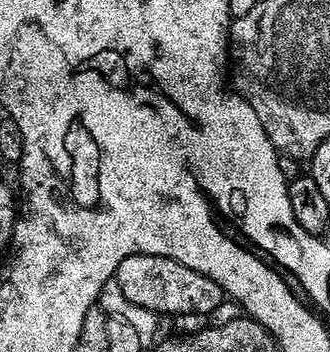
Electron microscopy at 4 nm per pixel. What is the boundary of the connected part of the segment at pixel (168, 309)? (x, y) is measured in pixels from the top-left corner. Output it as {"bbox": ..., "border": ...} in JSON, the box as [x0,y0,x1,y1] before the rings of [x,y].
{"bbox":[116,254,224,316],"border":[[[129,254],[127,258],[120,260],[116,279],[128,300],[150,309],[157,316],[164,314],[204,316],[212,312],[216,304],[224,301],[222,289],[220,284],[216,284],[216,280],[208,280],[208,276],[200,272],[192,272],[192,268],[184,268],[184,264],[164,256]]]}

